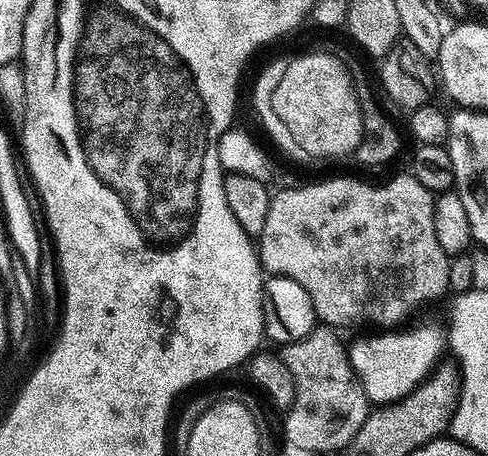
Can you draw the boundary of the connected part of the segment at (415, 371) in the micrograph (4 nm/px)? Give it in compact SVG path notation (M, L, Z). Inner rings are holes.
M420 323L417 327L400 330L402 329L384 329L379 333L372 333L376 335L364 335L361 339L354 340L348 347L348 359L369 404L389 405L400 402L420 386L445 358L444 327L435 327L432 323Z

